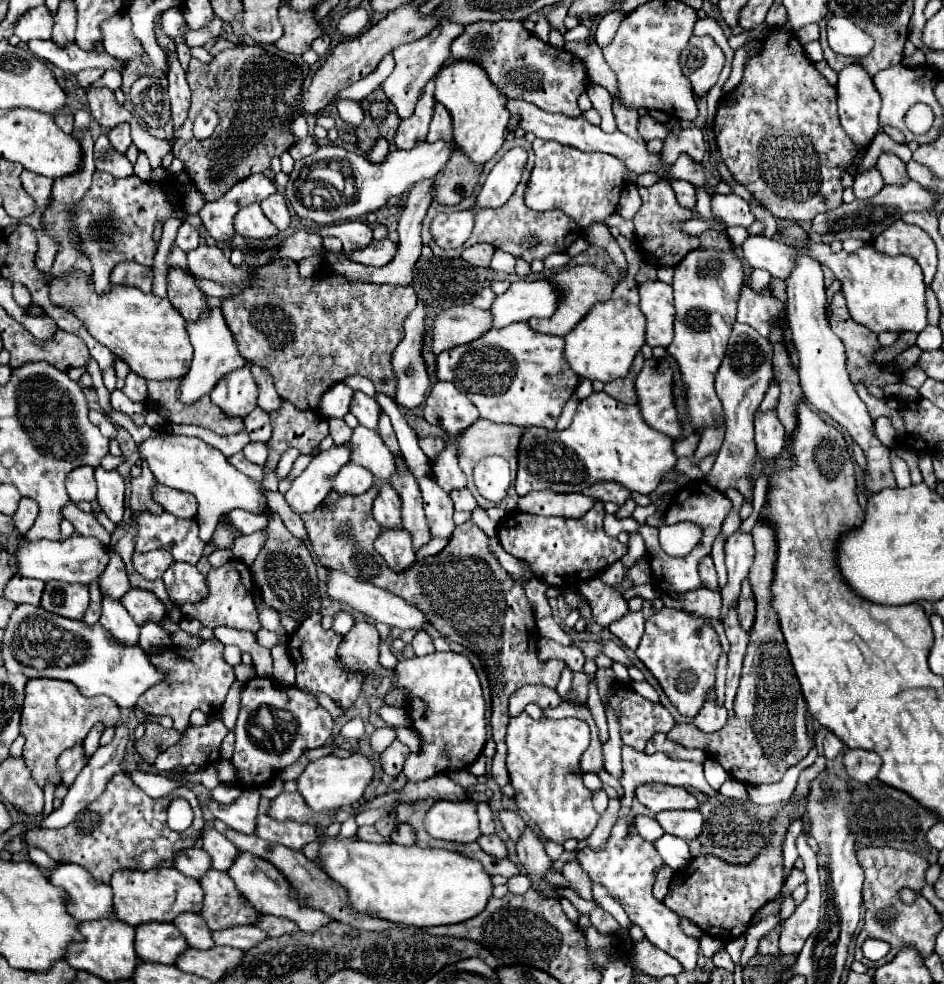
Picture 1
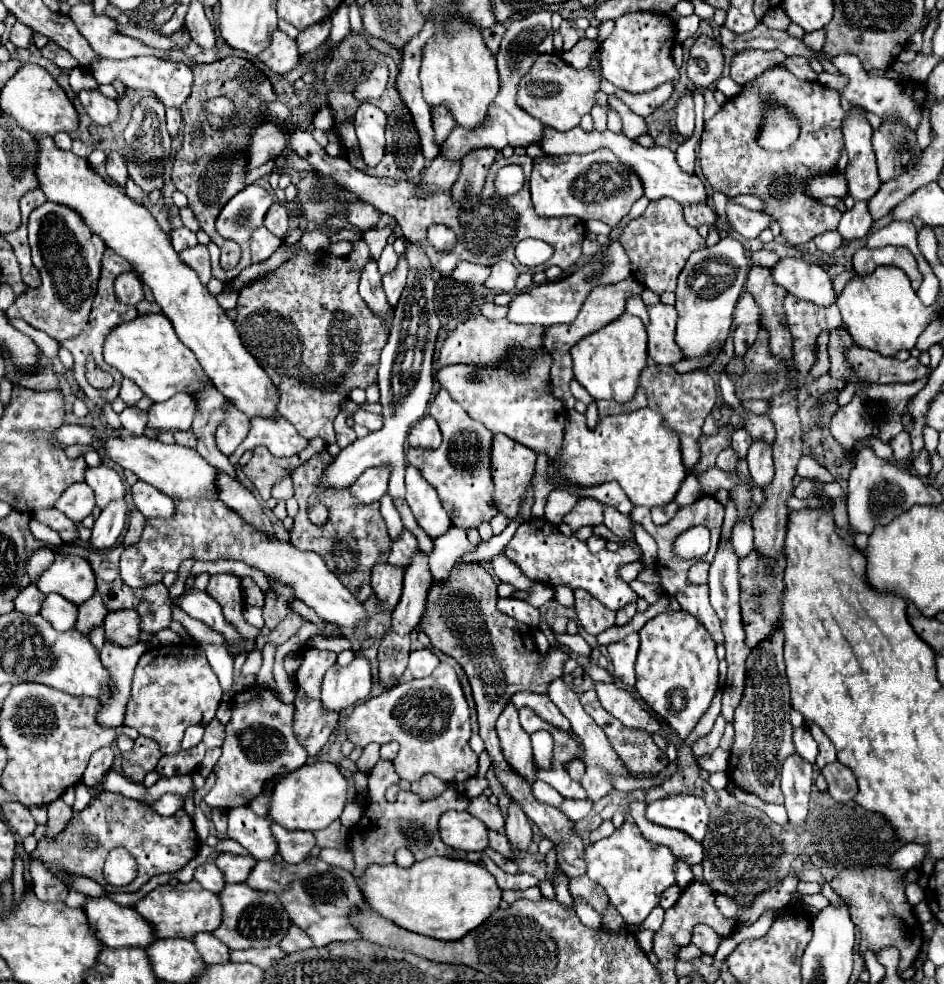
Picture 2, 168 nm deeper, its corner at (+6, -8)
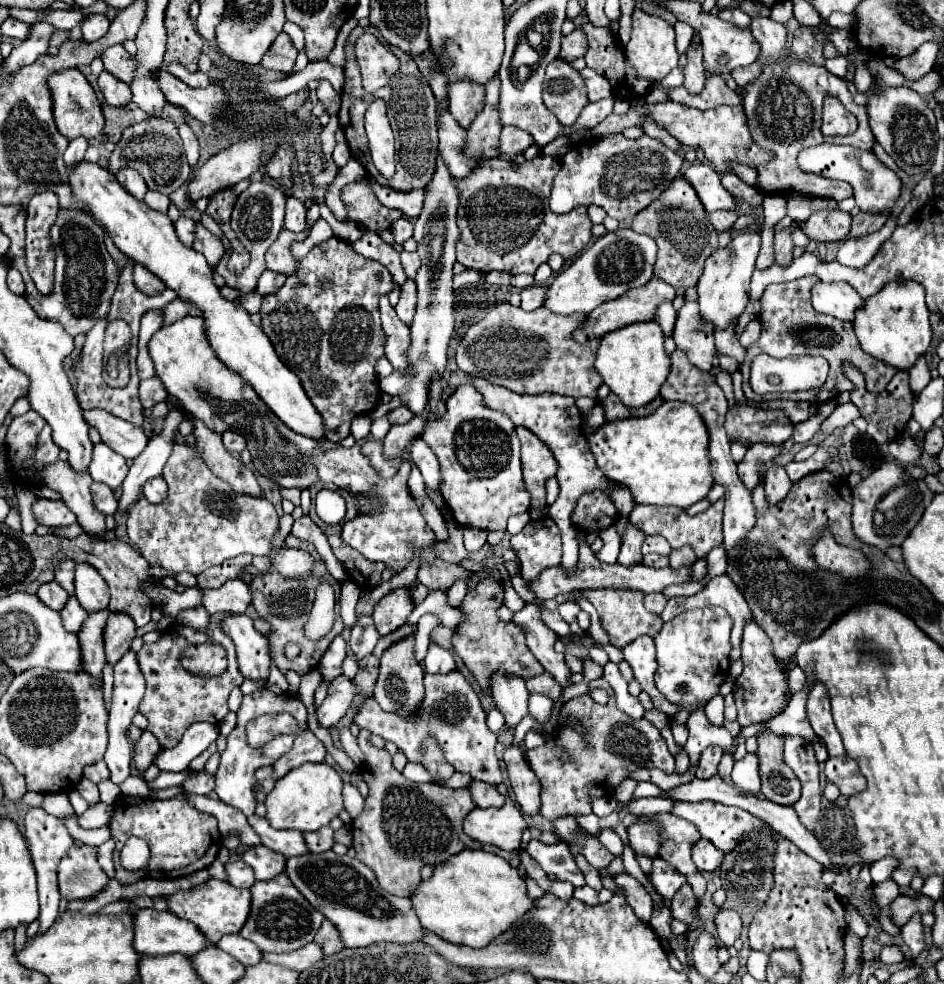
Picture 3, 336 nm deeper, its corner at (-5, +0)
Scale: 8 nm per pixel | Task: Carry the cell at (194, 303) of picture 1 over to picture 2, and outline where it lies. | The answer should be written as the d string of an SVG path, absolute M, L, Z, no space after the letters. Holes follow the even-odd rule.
M40 136L40 158L36 170L40 190L50 202L60 202L78 210L86 226L92 228L92 234L100 236L108 248L128 260L134 274L152 290L178 338L196 354L196 360L224 398L238 406L238 410L242 410L250 420L256 416L280 418L278 388L264 368L258 366L256 358L246 350L234 322L226 316L226 310L206 290L200 278L196 278L196 272L178 258L168 234L160 228L150 210L132 202L116 184L108 184L86 158L60 150L50 136Z

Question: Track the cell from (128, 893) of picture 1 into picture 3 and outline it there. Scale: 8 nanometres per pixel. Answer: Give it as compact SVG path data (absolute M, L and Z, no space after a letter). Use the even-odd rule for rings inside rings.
M209 878L207 882L201 882L199 886L191 888L191 890L179 890L179 892L167 896L165 900L167 900L169 912L177 914L183 920L193 922L211 944L219 942L219 938L223 934L237 934L241 930L243 922L247 920L249 906L251 906L249 890L239 890L239 888L231 886L229 882L215 880L215 878Z

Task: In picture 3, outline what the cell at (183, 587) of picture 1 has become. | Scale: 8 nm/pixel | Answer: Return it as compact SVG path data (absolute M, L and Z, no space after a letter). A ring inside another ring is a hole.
M223 612L219 622L221 630L233 640L239 660L239 670L245 678L261 680L269 676L269 642L255 626L247 614Z

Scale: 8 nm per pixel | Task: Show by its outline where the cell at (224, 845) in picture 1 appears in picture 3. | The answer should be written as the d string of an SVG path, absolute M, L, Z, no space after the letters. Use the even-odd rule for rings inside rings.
M249 846L243 856L241 856L255 872L257 880L267 880L267 878L275 878L283 872L285 868L285 858L281 854L275 854L273 850L265 848L265 846Z

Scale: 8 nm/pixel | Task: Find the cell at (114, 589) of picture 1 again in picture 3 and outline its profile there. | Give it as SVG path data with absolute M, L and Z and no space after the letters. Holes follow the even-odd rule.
M97 610L87 616L79 630L79 642L83 650L83 660L89 674L101 678L101 668L105 664L105 644L103 644L103 630L107 624L109 610Z

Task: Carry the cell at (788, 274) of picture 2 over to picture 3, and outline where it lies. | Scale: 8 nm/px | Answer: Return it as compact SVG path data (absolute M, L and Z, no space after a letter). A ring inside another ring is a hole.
M815 282L811 302L817 312L831 314L839 320L853 320L855 310L863 306L863 298L847 282Z

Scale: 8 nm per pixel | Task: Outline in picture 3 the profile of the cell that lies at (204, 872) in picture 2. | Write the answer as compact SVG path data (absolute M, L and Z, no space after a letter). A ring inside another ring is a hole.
M243 860L227 862L225 864L225 872L227 872L227 882L231 886L235 886L235 888L249 888L255 882L251 866L247 866Z

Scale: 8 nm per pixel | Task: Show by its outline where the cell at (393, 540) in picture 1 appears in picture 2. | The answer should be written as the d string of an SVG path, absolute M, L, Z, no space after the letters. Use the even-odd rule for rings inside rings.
M376 564L372 570L372 590L384 612L392 612L400 602L404 572L392 564Z

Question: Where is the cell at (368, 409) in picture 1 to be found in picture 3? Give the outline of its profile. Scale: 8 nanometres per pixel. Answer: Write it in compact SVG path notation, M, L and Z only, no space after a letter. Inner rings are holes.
M401 406L401 408L389 410L389 412L385 414L385 418L387 418L391 424L405 424L405 422L409 422L409 420L413 418L413 414L411 414L411 410L407 410L405 406Z

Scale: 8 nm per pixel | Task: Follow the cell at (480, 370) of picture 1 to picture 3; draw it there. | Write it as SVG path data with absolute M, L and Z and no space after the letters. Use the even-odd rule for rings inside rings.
M469 376L469 380L475 386L475 390L483 396L483 400L487 402L489 408L507 414L515 426L523 426L523 428L531 430L553 452L553 456L555 456L555 460L559 464L559 468L557 468L557 480L559 480L561 492L559 492L557 500L549 506L547 514L561 528L561 536L563 536L563 558L561 558L559 566L565 570L565 574L569 574L569 576L575 574L579 548L577 548L575 526L571 524L571 512L575 508L577 498L581 494L601 490L601 492L605 492L613 500L613 504L615 504L615 508L617 508L617 512L621 516L629 516L631 510L633 510L633 506L635 506L631 490L627 490L627 486L623 486L619 482L607 480L605 474L595 466L595 458L593 458L591 450L587 450L587 438L585 438L585 432L583 432L583 416L577 410L573 398L567 398L567 396L561 396L561 394L523 396L523 394L515 394L515 392L503 388L503 386L495 386L489 380L479 378L479 376Z

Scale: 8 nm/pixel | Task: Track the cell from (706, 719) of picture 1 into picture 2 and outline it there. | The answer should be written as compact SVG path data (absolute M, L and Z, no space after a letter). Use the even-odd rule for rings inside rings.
M718 716L712 732L710 732L706 738L702 738L702 740L698 740L698 742L694 744L692 752L694 752L694 758L696 758L696 760L712 754L712 752L718 748L718 742L720 742L720 738L722 738L722 734L724 734L724 726L726 726L726 720L724 720L724 717Z

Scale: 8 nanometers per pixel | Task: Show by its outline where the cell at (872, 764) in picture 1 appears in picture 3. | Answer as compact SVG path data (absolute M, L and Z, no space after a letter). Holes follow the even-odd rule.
M837 756L829 758L823 768L827 780L835 782L843 796L853 796L867 788L867 780L861 774L857 762L851 756Z

